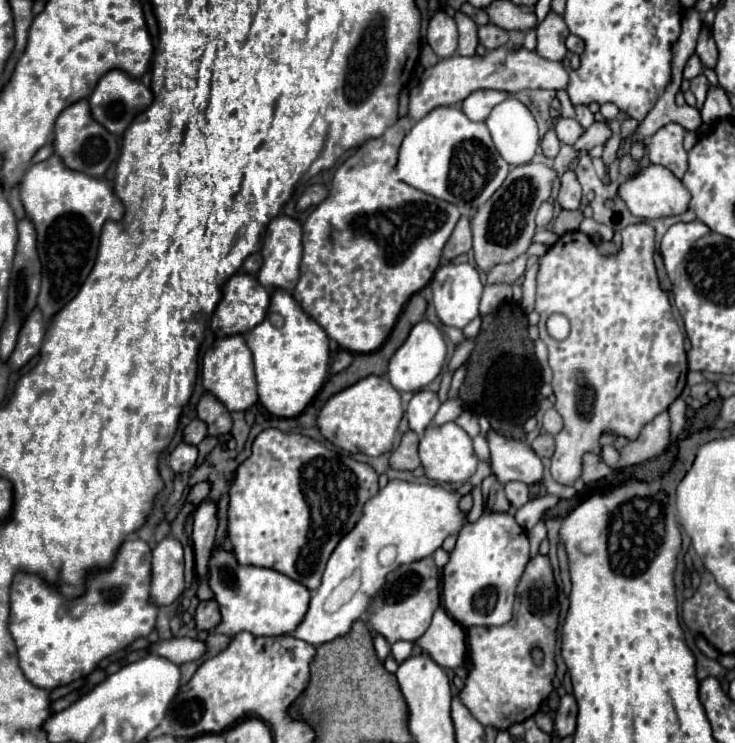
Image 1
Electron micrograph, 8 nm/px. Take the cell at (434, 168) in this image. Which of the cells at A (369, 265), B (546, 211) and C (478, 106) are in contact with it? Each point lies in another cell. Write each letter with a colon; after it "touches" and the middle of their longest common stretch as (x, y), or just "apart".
A: touches (412, 185)
B: apart
C: touches (468, 116)

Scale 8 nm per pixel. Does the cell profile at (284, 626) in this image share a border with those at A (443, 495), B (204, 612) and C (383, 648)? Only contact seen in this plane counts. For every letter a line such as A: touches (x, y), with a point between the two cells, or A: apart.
A: touches (304, 614)
B: touches (219, 612)
C: apart

